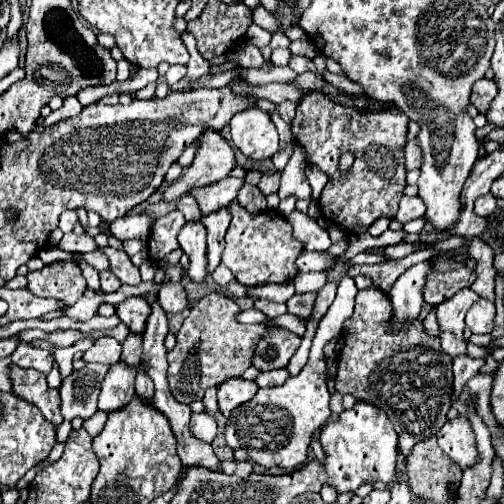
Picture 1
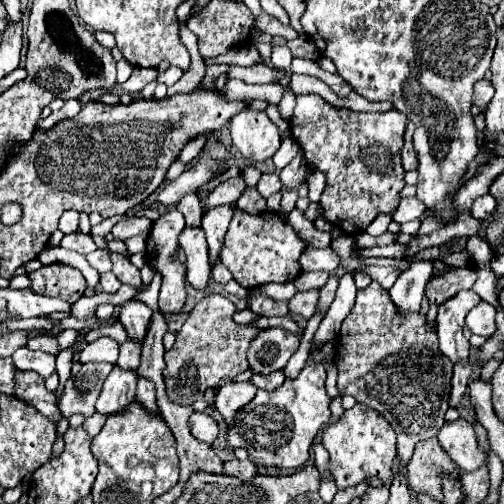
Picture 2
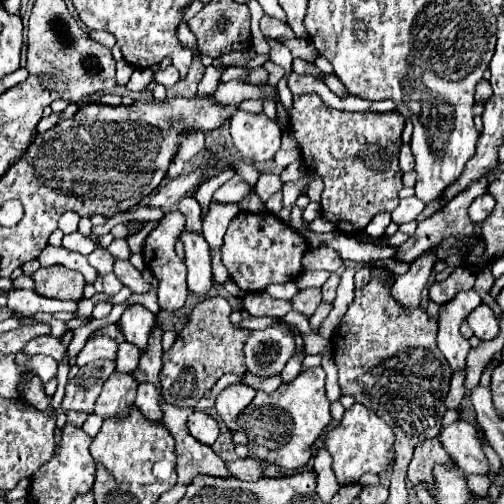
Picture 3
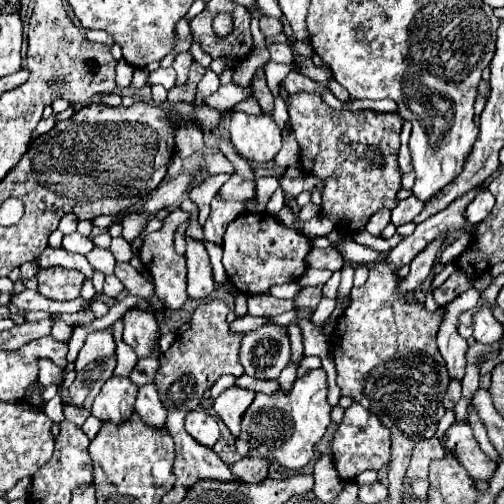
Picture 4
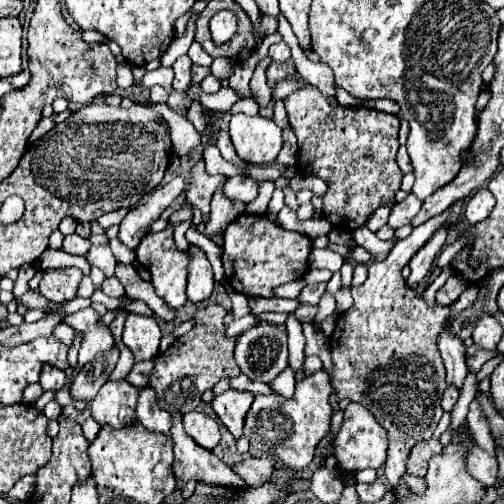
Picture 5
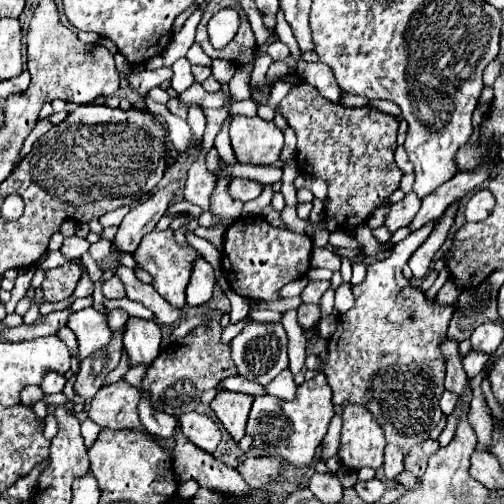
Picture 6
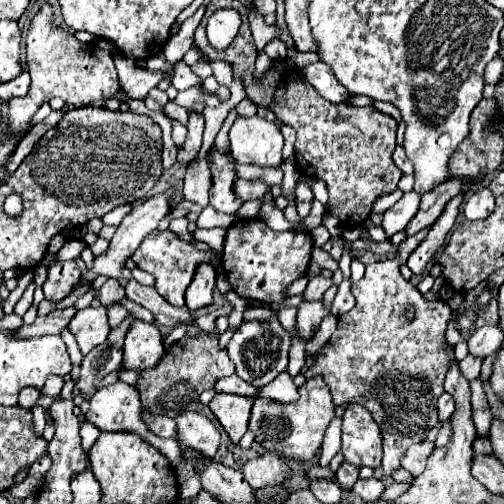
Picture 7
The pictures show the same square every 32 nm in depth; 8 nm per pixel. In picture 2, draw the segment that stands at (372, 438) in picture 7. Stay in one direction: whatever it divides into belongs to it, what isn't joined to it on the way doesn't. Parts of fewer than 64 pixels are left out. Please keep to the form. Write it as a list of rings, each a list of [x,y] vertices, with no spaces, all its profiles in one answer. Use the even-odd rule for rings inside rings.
[[[356,404],[346,410],[336,422],[328,424],[322,432],[322,444],[330,454],[330,474],[338,490],[354,488],[370,478],[380,478],[382,482],[392,480],[394,460],[396,460],[396,434],[388,420],[366,404]]]

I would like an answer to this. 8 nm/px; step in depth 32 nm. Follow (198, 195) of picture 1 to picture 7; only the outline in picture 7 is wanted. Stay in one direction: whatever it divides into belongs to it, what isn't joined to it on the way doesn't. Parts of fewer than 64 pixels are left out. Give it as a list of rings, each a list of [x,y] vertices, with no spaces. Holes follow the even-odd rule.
[[[238,178],[236,184],[232,186],[232,192],[236,192],[236,196],[238,196],[242,202],[262,198],[268,190],[270,190],[270,186],[264,184],[262,180],[242,180],[242,178]]]

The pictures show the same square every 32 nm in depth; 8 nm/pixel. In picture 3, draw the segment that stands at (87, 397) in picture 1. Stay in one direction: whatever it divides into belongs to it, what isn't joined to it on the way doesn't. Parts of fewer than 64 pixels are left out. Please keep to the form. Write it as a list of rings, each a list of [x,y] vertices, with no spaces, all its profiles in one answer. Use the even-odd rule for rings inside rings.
[[[98,360],[82,366],[78,374],[66,384],[66,394],[62,400],[64,414],[68,414],[70,410],[92,414],[92,408],[102,390],[102,384],[114,372],[114,368],[116,364],[108,360]]]

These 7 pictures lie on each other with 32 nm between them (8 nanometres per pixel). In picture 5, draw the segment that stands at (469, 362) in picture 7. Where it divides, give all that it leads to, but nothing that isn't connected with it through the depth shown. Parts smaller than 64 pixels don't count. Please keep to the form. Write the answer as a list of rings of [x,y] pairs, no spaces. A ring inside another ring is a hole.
[[[481,350],[477,352],[474,356],[466,357],[466,365],[468,370],[472,372],[478,372],[485,362],[497,356],[497,351],[486,351]]]

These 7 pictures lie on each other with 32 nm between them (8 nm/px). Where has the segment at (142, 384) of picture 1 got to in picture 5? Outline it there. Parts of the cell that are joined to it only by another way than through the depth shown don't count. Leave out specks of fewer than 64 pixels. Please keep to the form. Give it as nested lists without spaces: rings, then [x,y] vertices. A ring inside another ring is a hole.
[[[148,386],[140,390],[138,404],[136,404],[136,416],[148,430],[170,434],[170,414],[164,412],[160,406],[156,406],[156,396],[152,388]]]

